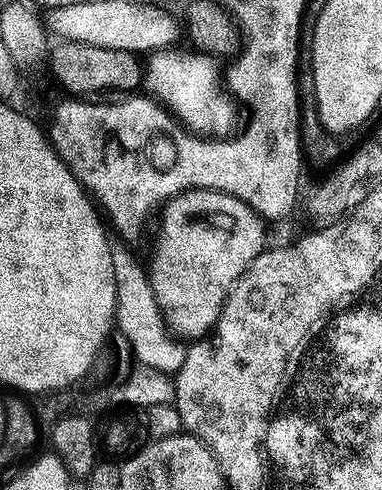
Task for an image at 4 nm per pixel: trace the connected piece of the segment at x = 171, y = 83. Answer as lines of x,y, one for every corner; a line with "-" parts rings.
172,46
161,52
152,52
150,53
150,55
146,57
145,88
147,84
148,90
152,92
152,93
148,92
148,93
150,93
150,95
154,97
154,99
158,101
158,103
162,104
163,107
167,109
168,113
170,113
170,115
174,117
174,119
176,116
176,118
179,119
181,123
183,123
180,125
182,125
184,129
190,130
192,133
198,134
200,137
203,137
203,138
226,137
228,133
230,133
227,131
229,131
230,128
233,127
235,124
235,108
237,109
237,104
236,104
236,101
233,99
230,91
228,91
228,89
225,87
225,80
224,80
224,77
221,75
221,68
219,72
220,61
216,59
216,57
209,56
207,55
207,53
201,52
198,50
190,50
191,52
178,52
179,50
180,49
178,47

